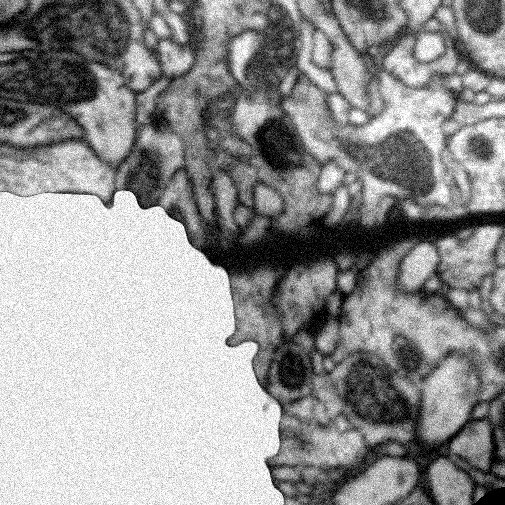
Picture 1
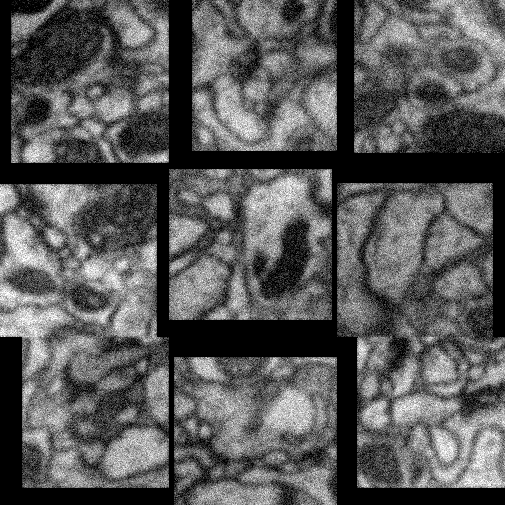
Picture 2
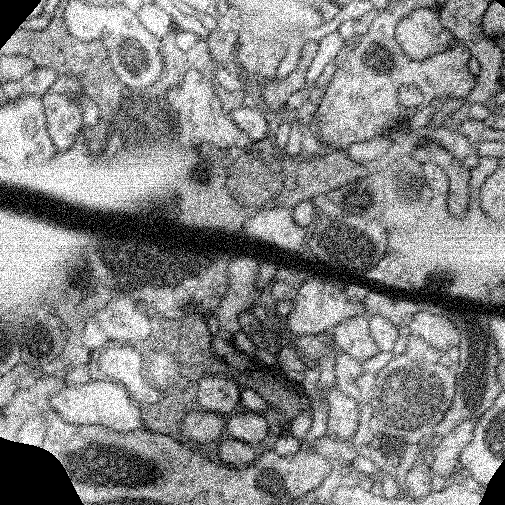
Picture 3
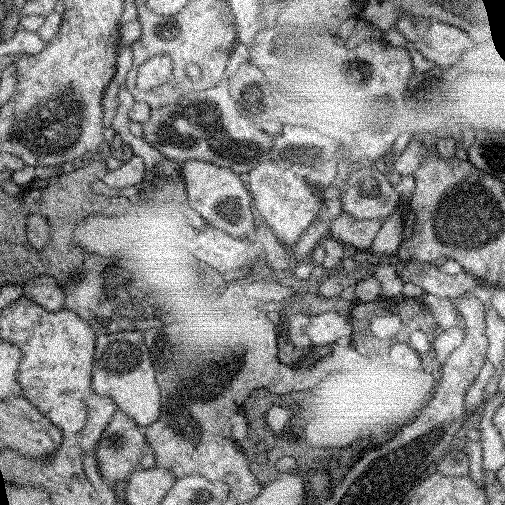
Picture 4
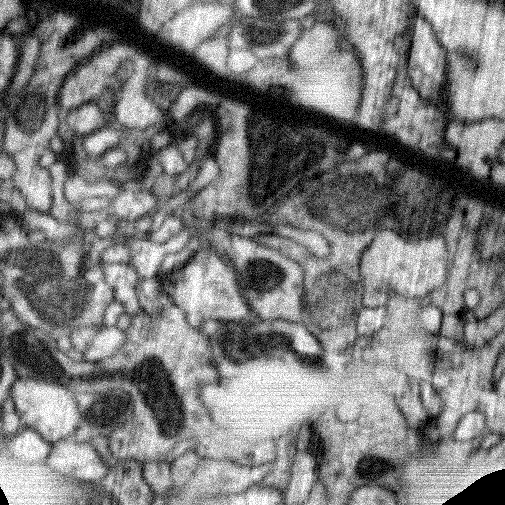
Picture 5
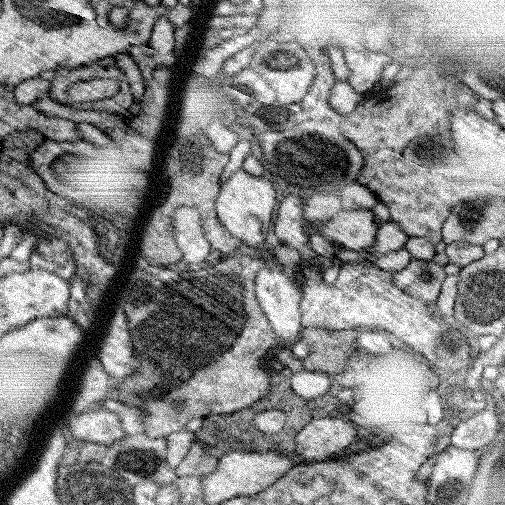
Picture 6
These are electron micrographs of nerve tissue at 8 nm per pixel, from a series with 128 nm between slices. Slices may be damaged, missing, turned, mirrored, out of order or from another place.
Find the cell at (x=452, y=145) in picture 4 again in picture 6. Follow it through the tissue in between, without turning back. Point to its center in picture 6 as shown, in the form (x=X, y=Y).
(x=465, y=254)

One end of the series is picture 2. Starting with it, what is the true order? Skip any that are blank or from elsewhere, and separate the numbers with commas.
2, 1, 6, 3, 5, 4

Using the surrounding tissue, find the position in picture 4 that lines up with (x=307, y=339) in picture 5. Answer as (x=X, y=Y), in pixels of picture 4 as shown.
(x=189, y=149)

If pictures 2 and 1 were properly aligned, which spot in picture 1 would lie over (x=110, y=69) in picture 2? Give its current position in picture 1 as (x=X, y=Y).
(x=369, y=56)

